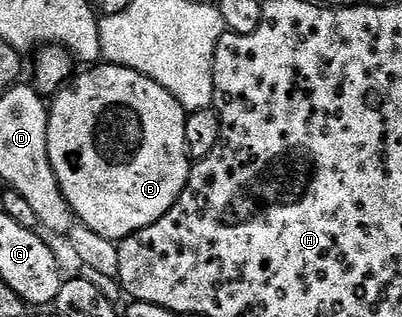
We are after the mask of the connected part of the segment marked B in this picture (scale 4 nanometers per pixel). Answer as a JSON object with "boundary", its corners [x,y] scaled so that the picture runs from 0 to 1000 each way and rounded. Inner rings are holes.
{"boundary":[[[256,196],[244,208],[219,211],[206,221],[197,243],[192,240],[169,249],[167,262],[137,293],[122,328],[117,356],[122,372],[122,410],[117,413],[122,511],[142,549],[142,574],[152,587],[179,669],[187,672],[189,697],[216,713],[221,726],[231,726],[234,738],[246,738],[251,751],[294,763],[361,713],[381,713],[381,700],[391,700],[391,688],[410,678],[460,599],[465,565],[480,527],[480,508],[465,476],[465,451],[460,448],[460,385],[470,360],[450,334],[450,322],[440,322],[440,309],[430,309],[430,297],[420,297],[420,284],[410,284],[410,271],[381,259],[341,221],[321,221],[289,202]]]}

